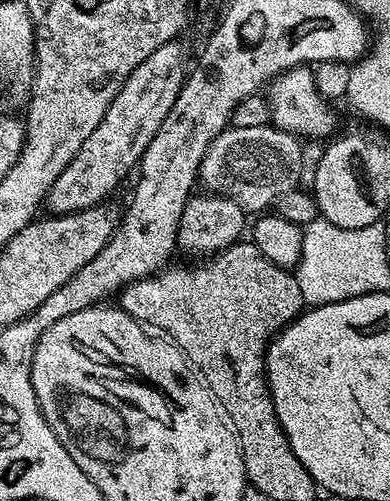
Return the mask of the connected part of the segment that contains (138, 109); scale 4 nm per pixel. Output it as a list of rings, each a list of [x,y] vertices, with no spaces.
[[[179,40],[162,43],[162,47],[158,47],[150,59],[142,59],[126,83],[122,83],[106,115],[102,115],[102,123],[94,127],[90,139],[82,143],[78,155],[74,155],[62,175],[58,175],[54,187],[50,187],[46,205],[52,208],[49,210],[53,214],[77,213],[92,205],[107,202],[116,184],[131,169],[133,172],[139,166],[141,155],[146,147],[150,147],[150,139],[158,135],[162,119],[170,115],[170,107],[174,107],[174,99],[178,99],[180,88],[184,86],[186,65],[184,69],[184,49],[180,44]]]

